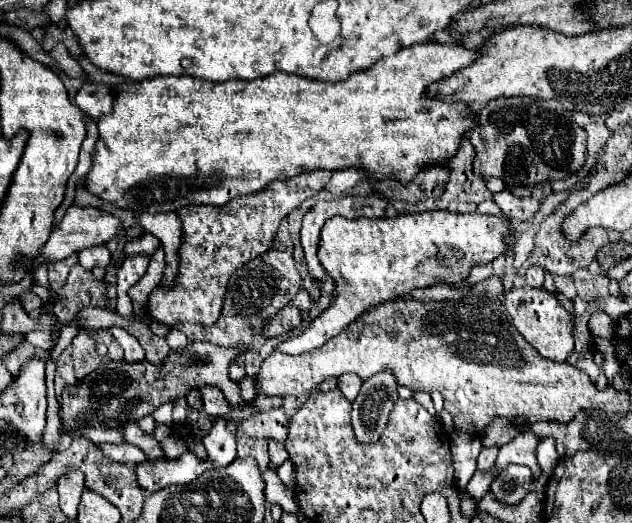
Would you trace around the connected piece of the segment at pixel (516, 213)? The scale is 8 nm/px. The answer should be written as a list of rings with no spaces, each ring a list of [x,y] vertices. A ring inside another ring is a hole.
[[[501,191],[493,195],[495,203],[501,207],[501,211],[509,217],[509,219],[517,219],[517,221],[529,221],[533,219],[533,215],[539,209],[539,201],[533,197],[513,197],[509,191]]]

